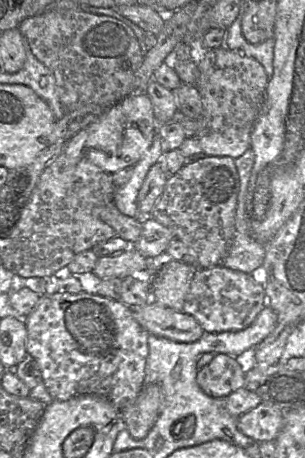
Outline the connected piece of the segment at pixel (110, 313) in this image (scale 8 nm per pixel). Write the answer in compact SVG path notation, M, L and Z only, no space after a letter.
M81 291L76 294L57 293L53 295L41 295L37 304L32 311L24 318L27 330L26 352L37 363L48 393L54 401L67 401L78 395L97 395L108 400L119 411L123 410L127 405L132 403L144 386L145 367L149 354L148 338L150 334L144 329L134 317L134 309L120 300L114 300L99 294L91 294Z

